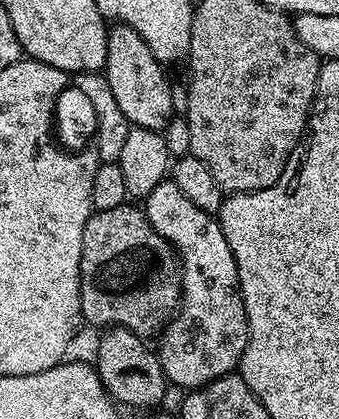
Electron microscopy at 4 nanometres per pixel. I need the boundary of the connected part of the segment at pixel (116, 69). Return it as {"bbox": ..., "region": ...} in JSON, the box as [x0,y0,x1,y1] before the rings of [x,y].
{"bbox":[104,26,176,131],"region":[[[111,26],[106,40],[108,49],[104,74],[112,89],[112,97],[116,97],[116,105],[120,105],[124,117],[133,126],[162,131],[176,115],[174,99],[162,72],[165,71],[163,64],[155,60],[148,45],[144,45],[140,35],[130,27]]]}

